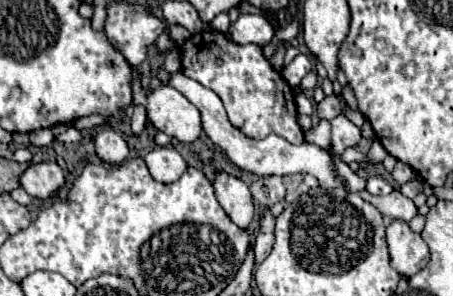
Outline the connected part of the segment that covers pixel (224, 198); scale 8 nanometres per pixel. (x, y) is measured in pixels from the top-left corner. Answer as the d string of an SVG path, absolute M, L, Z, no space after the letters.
M218 172L214 180L214 190L216 190L216 198L220 206L224 208L226 216L238 228L246 230L254 218L254 202L252 202L248 186L240 178Z

